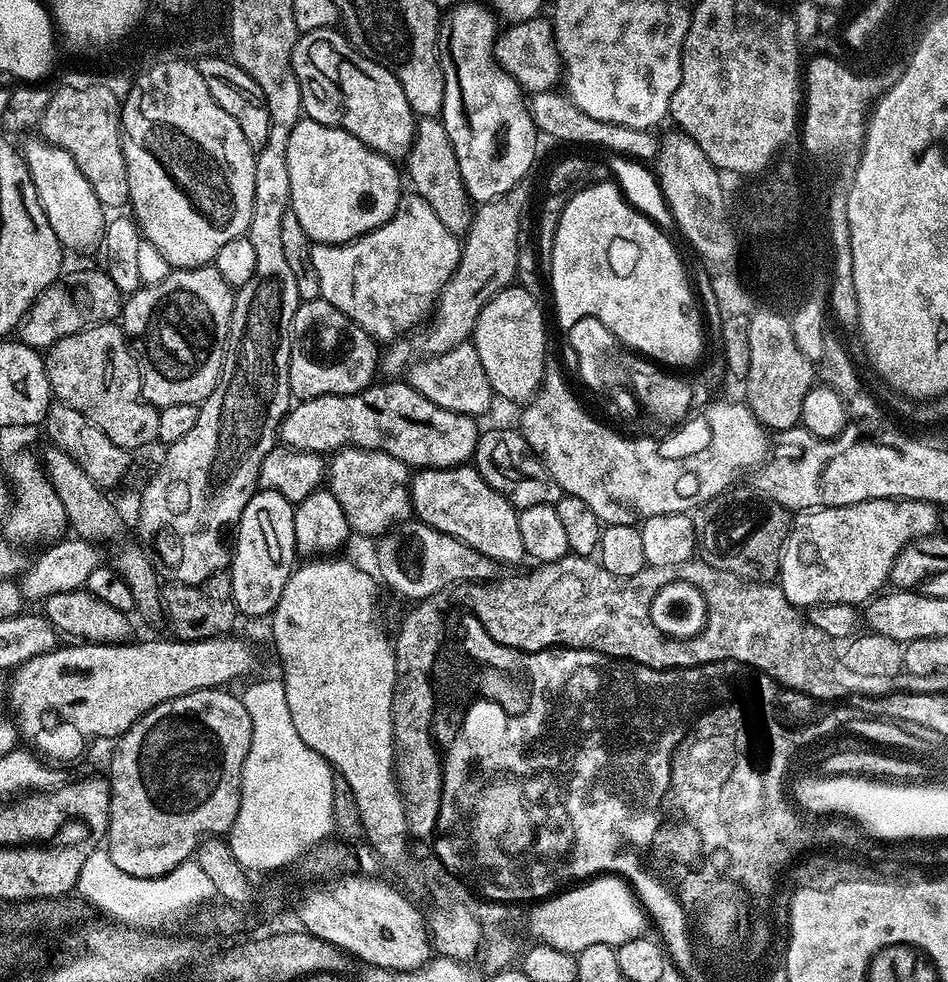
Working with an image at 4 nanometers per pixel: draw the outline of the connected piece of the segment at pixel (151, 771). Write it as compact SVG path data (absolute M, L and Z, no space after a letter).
M195 688L192 692L182 694L178 698L170 698L170 700L172 704L168 701L162 702L164 708L159 708L159 706L151 708L149 712L152 713L152 716L146 713L148 720L144 719L144 724L135 720L126 729L124 735L115 741L112 758L107 765L109 768L106 779L108 788L112 791L112 797L108 807L106 847L110 858L114 858L114 866L118 866L120 870L126 870L131 876L164 876L170 870L174 870L174 866L178 866L196 852L197 845L205 834L226 834L230 831L232 823L236 821L236 814L240 805L240 779L252 737L250 714L246 714L243 699L239 695L231 696L228 690L224 688Z

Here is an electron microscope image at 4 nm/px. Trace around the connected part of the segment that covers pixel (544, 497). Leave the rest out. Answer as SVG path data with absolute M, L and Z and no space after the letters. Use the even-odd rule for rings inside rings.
M485 427L476 440L474 467L491 488L508 497L517 509L538 504L556 505L561 498L558 482L554 482L554 478L548 473L535 450L515 427Z

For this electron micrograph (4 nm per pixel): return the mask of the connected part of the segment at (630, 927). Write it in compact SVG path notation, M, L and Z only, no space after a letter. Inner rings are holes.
M601 874L542 900L544 914L560 914L558 950L575 954L590 945L616 947L645 933L648 918L635 891L622 879L616 874Z

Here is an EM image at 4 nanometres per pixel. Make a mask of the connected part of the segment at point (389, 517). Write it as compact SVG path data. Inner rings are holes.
M341 448L331 457L326 468L326 484L334 498L342 506L348 519L348 527L353 533L368 536L372 528L391 529L395 520L403 521L410 512L410 468L398 458L385 452L371 452L368 448Z

